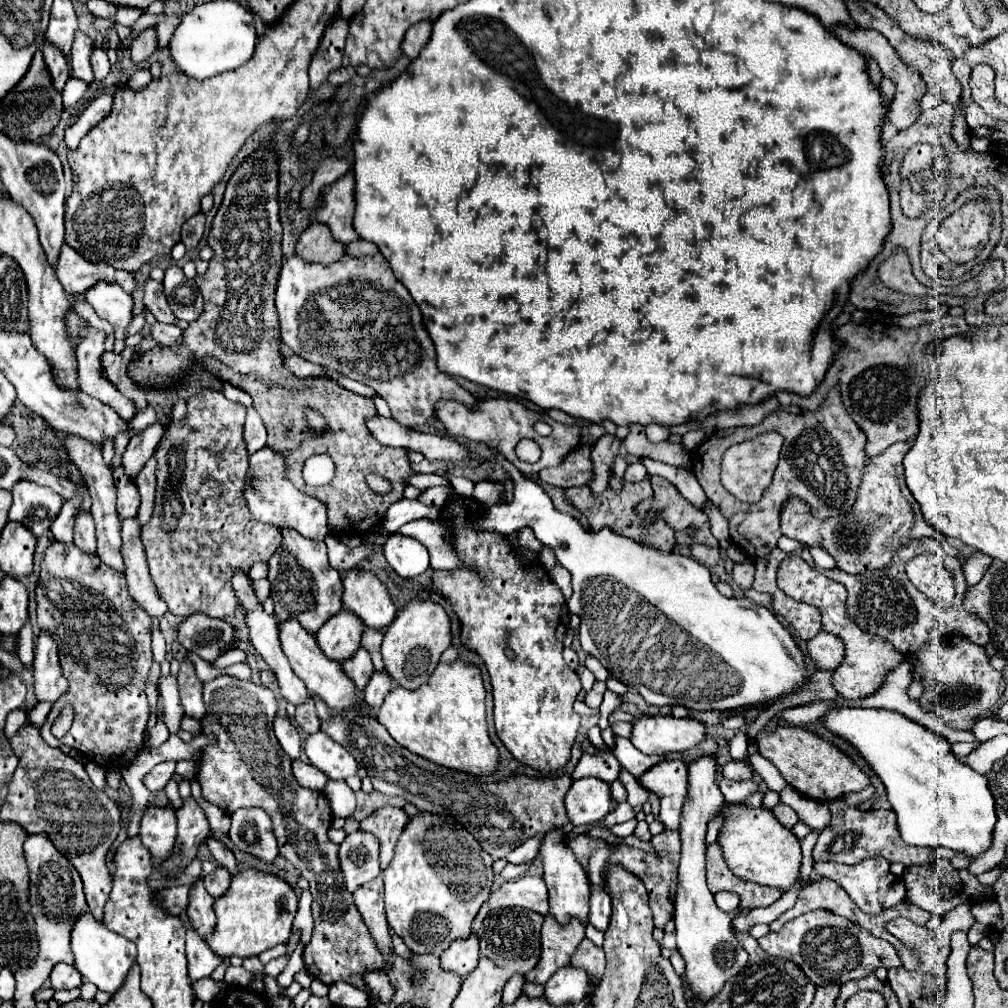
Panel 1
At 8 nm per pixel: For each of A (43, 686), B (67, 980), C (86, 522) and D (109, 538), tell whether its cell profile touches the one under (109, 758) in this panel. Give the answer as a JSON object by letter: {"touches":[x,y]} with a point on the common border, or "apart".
{"A":{"touches":[59,663]},"B":"apart","C":{"touches":[83,551]},"D":{"touches":[109,566]}}

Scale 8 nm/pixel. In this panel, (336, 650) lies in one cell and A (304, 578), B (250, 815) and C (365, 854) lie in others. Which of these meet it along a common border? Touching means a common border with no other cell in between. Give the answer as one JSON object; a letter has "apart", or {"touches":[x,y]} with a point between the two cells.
{"A":{"touches":[327,620]},"B":"apart","C":"apart"}

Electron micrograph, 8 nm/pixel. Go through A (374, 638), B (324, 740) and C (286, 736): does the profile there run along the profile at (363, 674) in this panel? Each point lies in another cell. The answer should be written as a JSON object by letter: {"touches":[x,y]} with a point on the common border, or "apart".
{"A":{"touches":[370,657]},"B":"apart","C":"apart"}

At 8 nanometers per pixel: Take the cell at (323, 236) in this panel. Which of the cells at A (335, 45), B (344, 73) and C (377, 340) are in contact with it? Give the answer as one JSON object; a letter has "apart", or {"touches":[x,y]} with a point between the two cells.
{"A":"apart","B":"apart","C":{"touches":[317,263]}}

